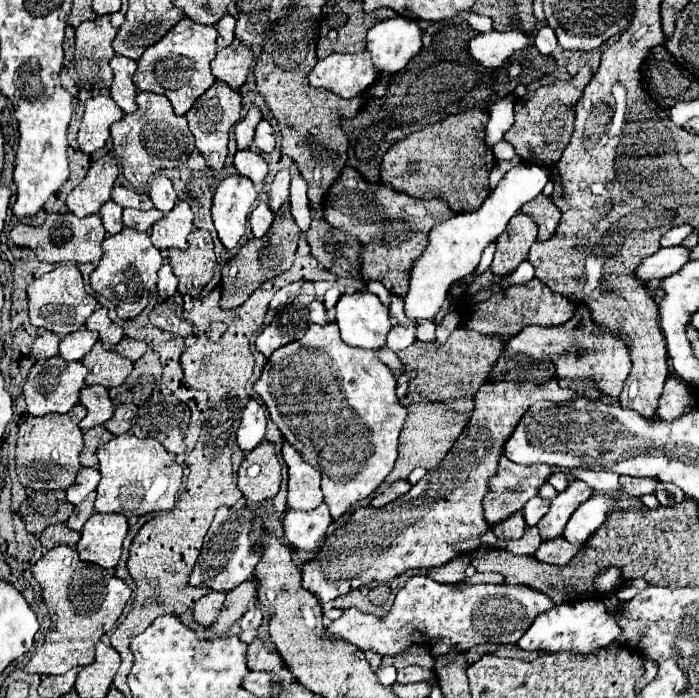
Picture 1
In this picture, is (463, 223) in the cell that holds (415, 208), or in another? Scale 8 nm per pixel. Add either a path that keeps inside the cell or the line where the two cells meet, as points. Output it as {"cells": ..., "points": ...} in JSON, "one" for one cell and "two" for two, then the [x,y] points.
{"cells":"two","points":[[409,290],[411,270],[417,259],[421,258],[425,247],[428,245],[431,229],[435,225],[448,221],[451,217],[458,214]]}

